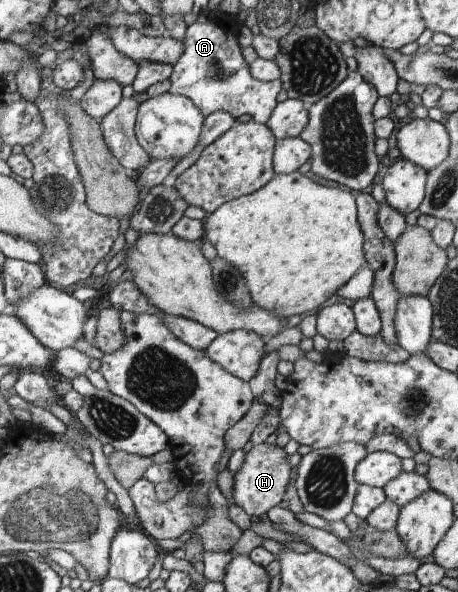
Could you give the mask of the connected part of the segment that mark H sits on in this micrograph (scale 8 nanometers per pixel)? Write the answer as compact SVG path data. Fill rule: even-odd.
M262 443L253 446L246 452L241 467L235 471L232 500L253 519L259 519L263 513L285 499L285 490L291 479L294 460L285 453L283 448L275 444Z

